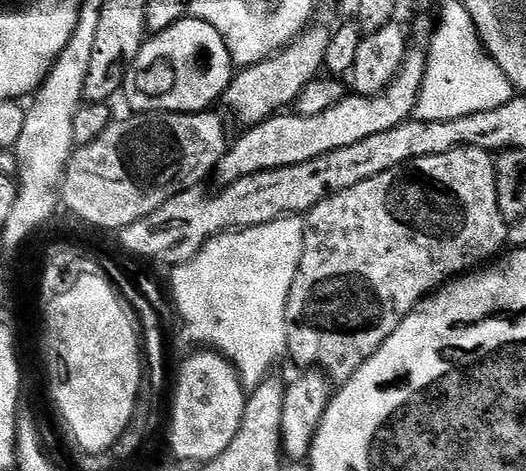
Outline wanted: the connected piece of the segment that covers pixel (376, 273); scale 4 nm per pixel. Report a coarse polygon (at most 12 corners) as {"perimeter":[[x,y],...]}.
{"perimeter":[[460,146],[308,211],[287,357],[336,384],[509,223]]}

